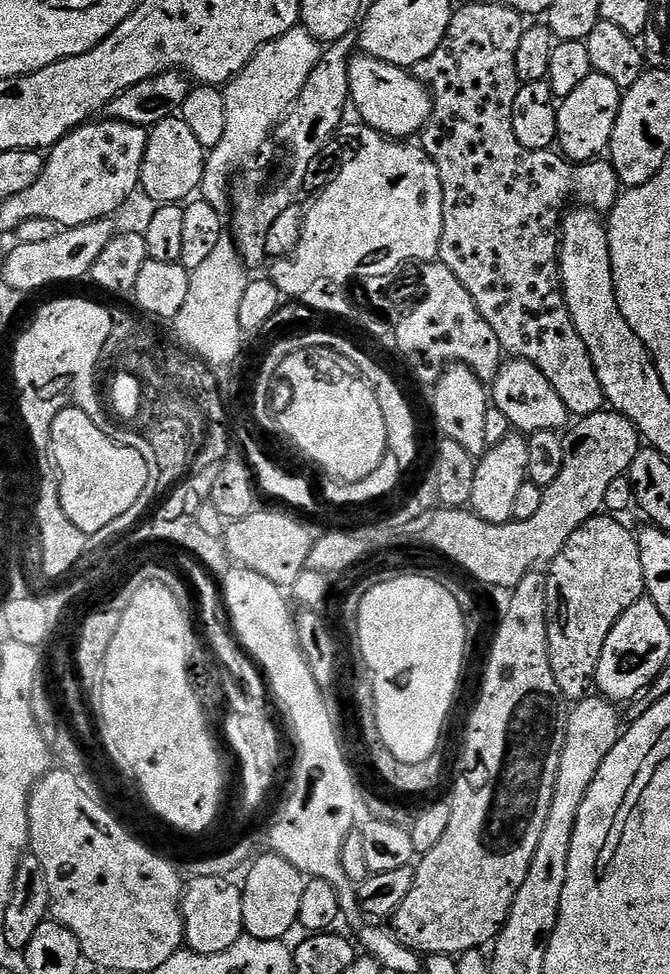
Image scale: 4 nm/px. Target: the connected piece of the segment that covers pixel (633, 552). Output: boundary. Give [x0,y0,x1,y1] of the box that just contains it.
[547,514,646,702]

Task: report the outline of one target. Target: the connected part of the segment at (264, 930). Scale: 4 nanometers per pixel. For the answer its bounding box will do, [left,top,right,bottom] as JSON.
[242,851,305,940]

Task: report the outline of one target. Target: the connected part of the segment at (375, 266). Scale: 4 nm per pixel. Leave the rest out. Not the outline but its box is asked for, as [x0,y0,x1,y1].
[270,122,444,298]

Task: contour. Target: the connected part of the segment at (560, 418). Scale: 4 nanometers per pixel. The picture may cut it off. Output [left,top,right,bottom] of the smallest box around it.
[490,357,570,434]

